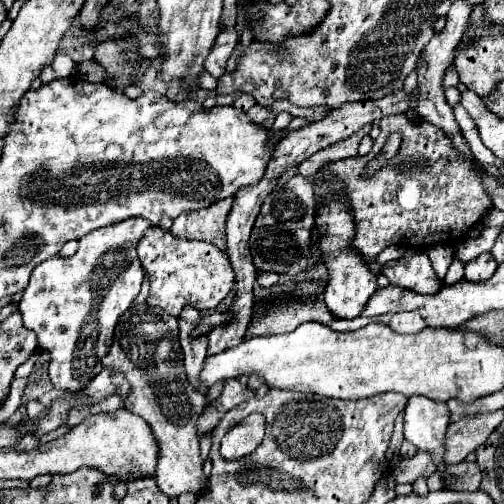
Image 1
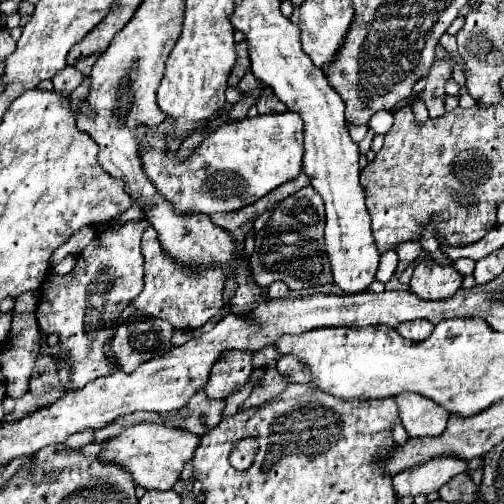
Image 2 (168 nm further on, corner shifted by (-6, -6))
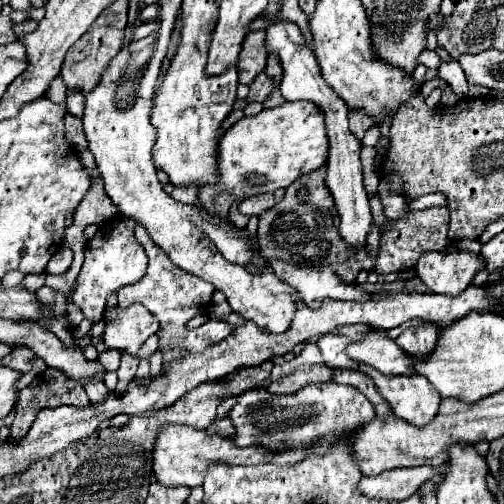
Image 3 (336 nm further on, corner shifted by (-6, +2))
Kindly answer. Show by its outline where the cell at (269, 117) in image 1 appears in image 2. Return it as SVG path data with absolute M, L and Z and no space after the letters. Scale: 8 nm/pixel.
M266 94L266 96L262 96L260 100L258 100L258 104L256 104L256 108L258 108L258 114L268 114L268 112L286 112L288 108L274 96L274 94Z

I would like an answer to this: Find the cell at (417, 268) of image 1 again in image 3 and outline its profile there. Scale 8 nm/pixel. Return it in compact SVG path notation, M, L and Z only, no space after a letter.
M424 252L416 272L418 278L434 292L458 296L472 284L474 276L486 266L482 256L474 252Z

